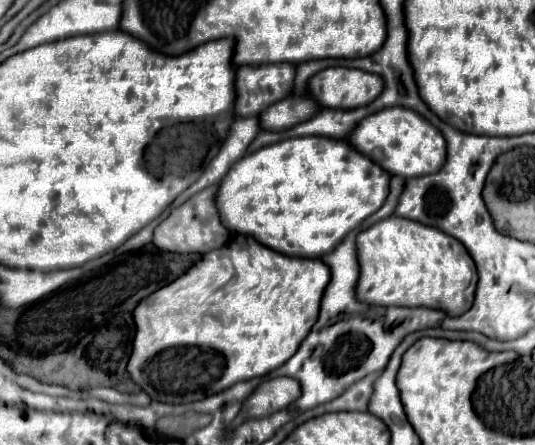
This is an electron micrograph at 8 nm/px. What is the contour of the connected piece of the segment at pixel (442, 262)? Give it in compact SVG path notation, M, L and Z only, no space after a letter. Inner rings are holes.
M390 216L362 230L356 240L360 276L356 298L372 306L416 304L442 310L448 316L468 312L474 302L478 274L466 248L438 228Z

